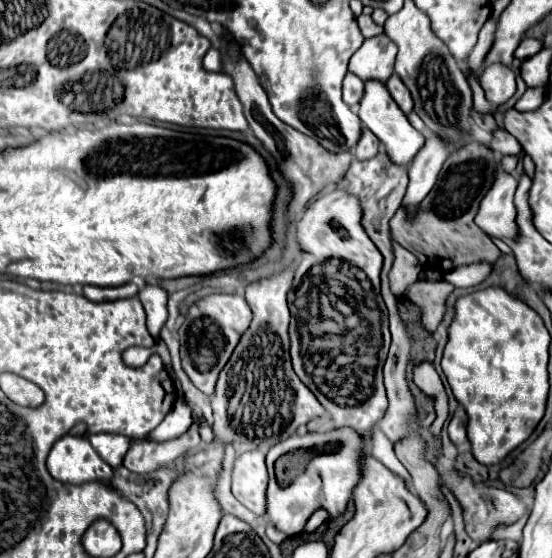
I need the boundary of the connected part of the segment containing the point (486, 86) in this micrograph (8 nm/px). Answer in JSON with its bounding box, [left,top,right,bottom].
[481,64,517,106]

